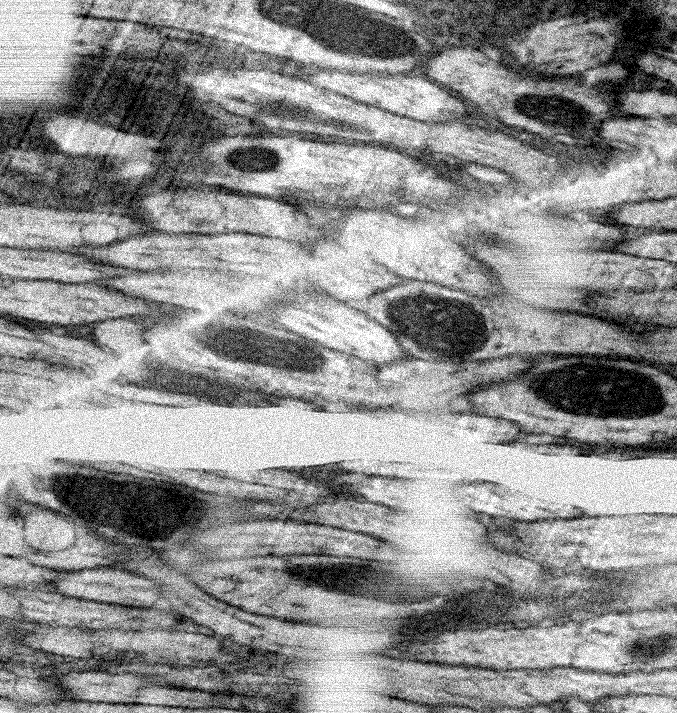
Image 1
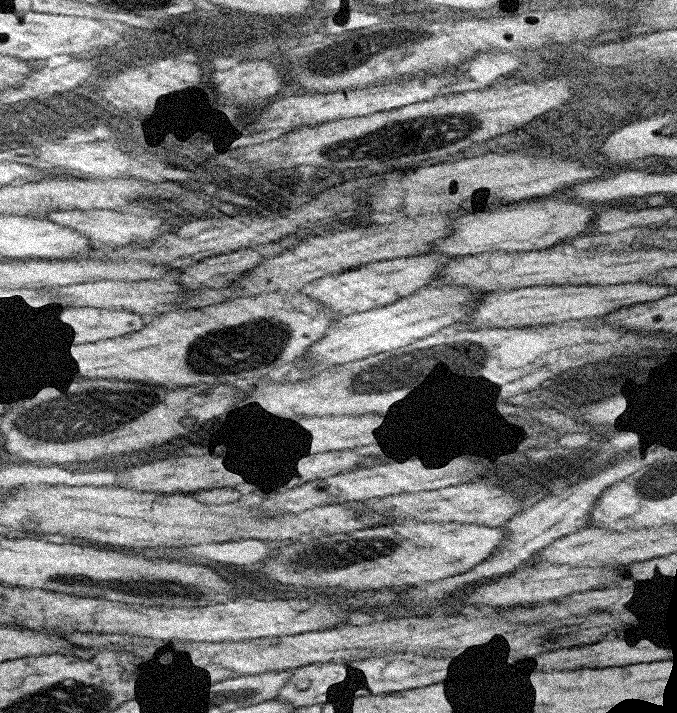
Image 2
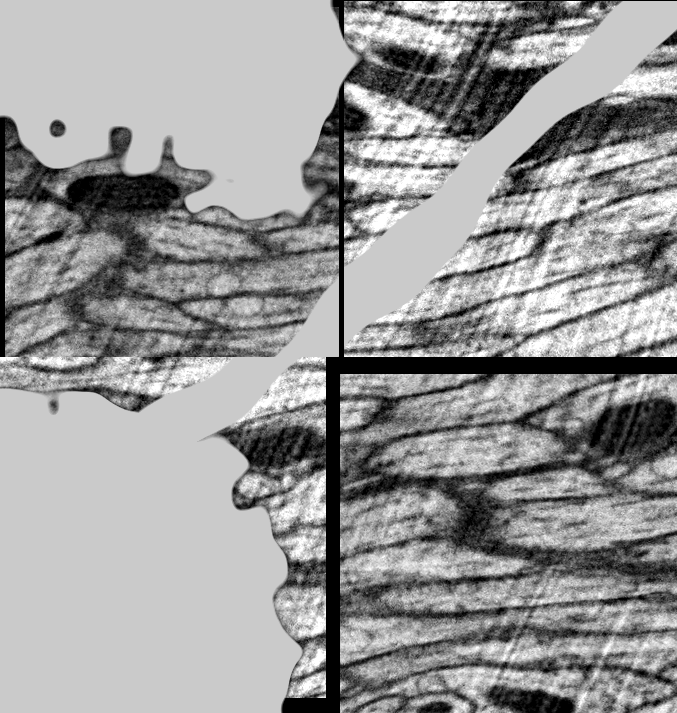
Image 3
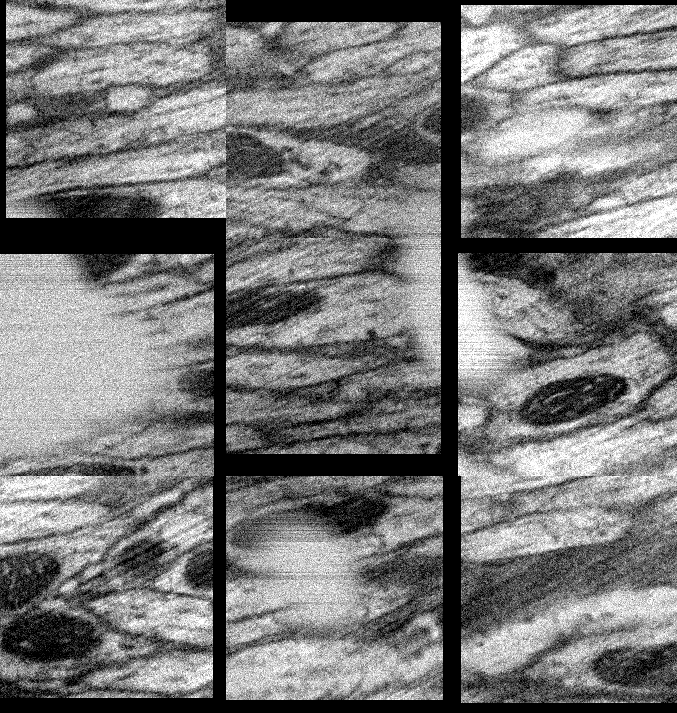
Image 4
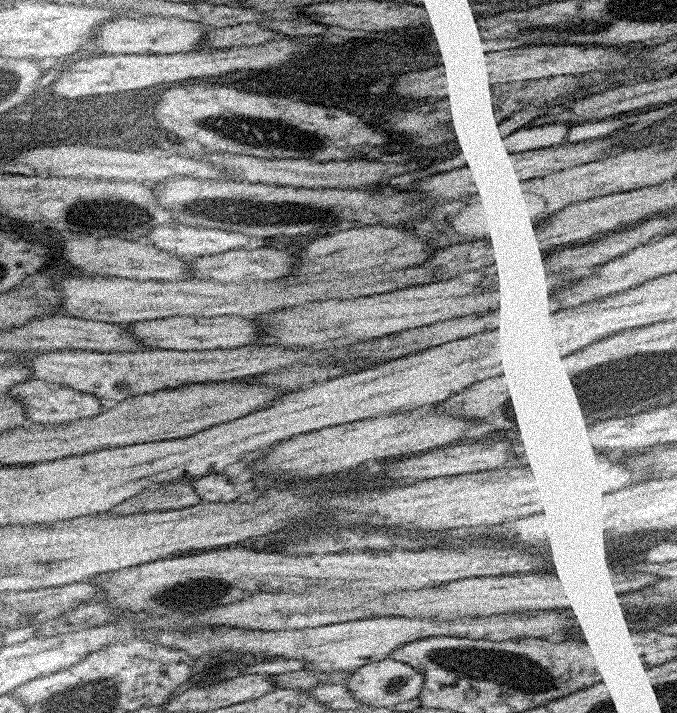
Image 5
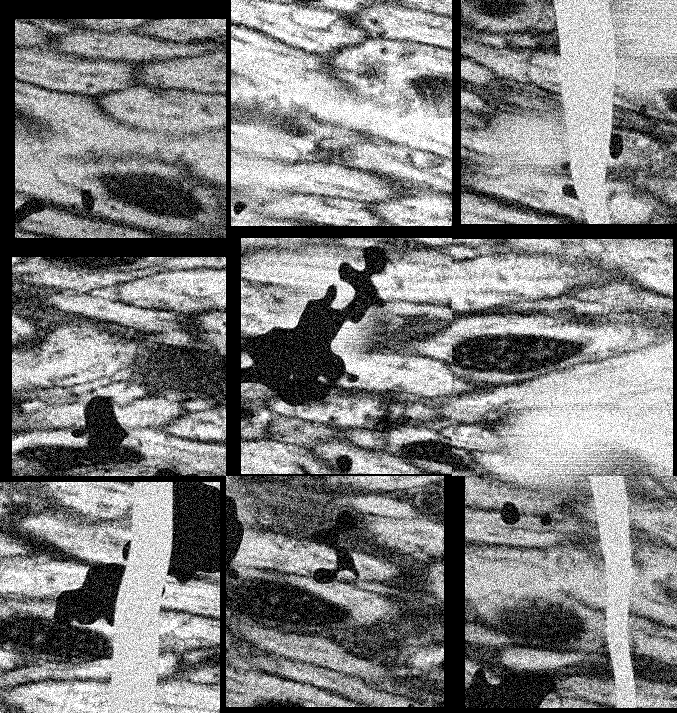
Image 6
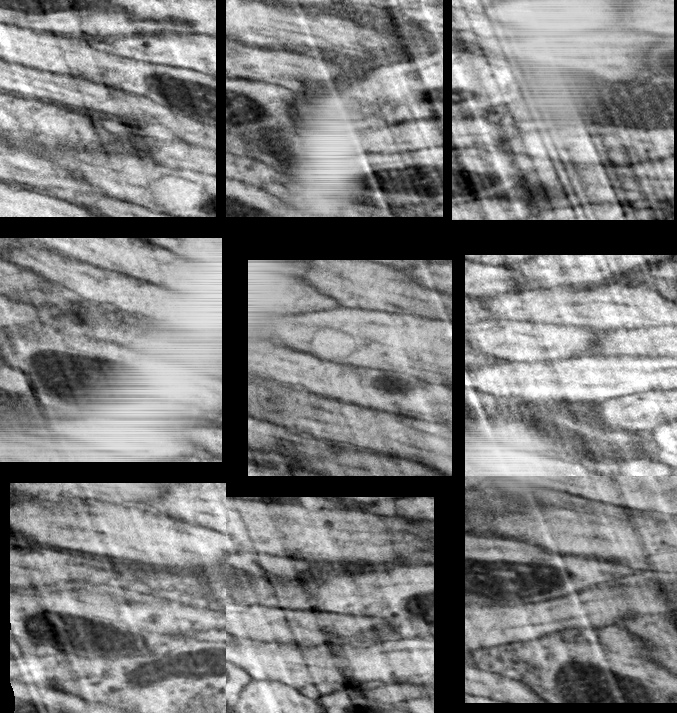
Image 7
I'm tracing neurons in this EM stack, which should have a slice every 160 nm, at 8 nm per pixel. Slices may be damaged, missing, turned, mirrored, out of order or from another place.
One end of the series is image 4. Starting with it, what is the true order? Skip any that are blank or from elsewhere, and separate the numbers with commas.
4, 1, 2, 6, 7, 5, 3

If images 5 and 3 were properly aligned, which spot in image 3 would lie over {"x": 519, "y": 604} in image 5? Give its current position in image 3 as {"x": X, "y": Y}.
{"x": 552, "y": 635}

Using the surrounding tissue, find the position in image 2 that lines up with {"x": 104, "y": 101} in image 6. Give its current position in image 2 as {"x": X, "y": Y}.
{"x": 169, "y": 320}

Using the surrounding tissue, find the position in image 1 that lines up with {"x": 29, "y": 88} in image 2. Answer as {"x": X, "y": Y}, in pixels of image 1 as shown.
{"x": 656, "y": 62}

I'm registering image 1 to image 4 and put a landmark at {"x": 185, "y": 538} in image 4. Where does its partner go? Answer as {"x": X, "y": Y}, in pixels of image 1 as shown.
{"x": 479, "y": 292}

